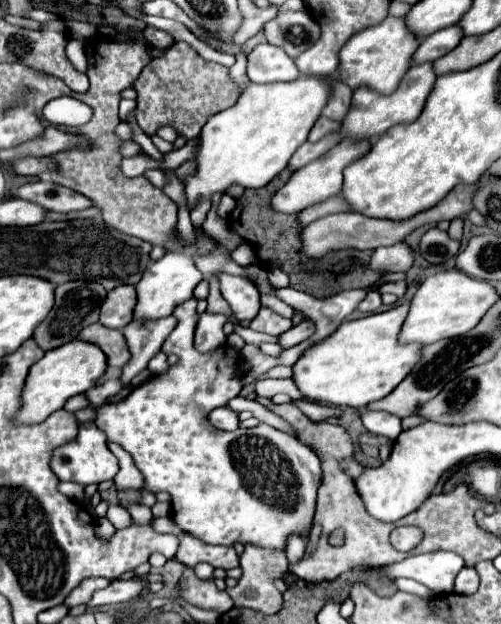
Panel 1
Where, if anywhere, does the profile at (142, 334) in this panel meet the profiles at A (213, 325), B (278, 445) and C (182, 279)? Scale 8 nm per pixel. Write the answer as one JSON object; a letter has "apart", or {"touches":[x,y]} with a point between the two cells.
{"A":"apart","B":{"touches":[170,332]},"C":{"touches":[152,319]}}

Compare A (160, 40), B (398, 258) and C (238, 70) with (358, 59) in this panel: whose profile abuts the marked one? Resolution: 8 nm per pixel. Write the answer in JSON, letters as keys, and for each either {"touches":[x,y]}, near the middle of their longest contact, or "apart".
{"A":"apart","B":"apart","C":"apart"}

